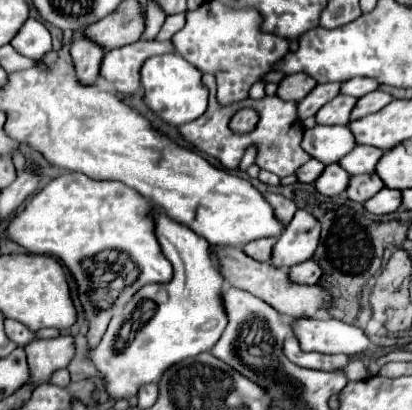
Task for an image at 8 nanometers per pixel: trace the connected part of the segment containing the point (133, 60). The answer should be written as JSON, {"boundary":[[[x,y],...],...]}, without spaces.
{"boundary":[[[138,41],[104,53],[100,75],[110,81],[118,97],[132,97],[134,87],[140,87],[140,67],[152,55],[174,51],[170,41]]]}

